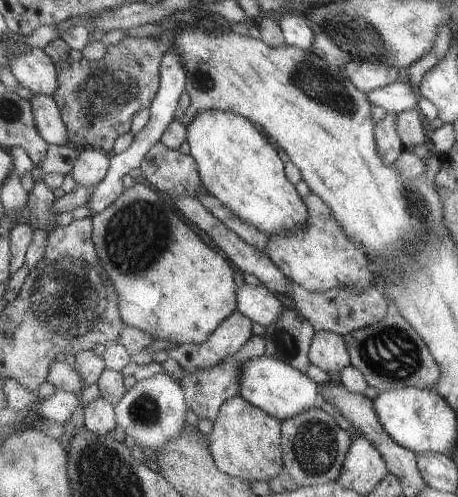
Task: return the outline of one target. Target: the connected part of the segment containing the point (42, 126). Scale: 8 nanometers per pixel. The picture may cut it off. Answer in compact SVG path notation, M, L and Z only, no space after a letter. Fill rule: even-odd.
M33 94L30 100L36 118L36 126L40 136L48 144L66 146L69 144L69 132L65 127L59 108L53 97Z

